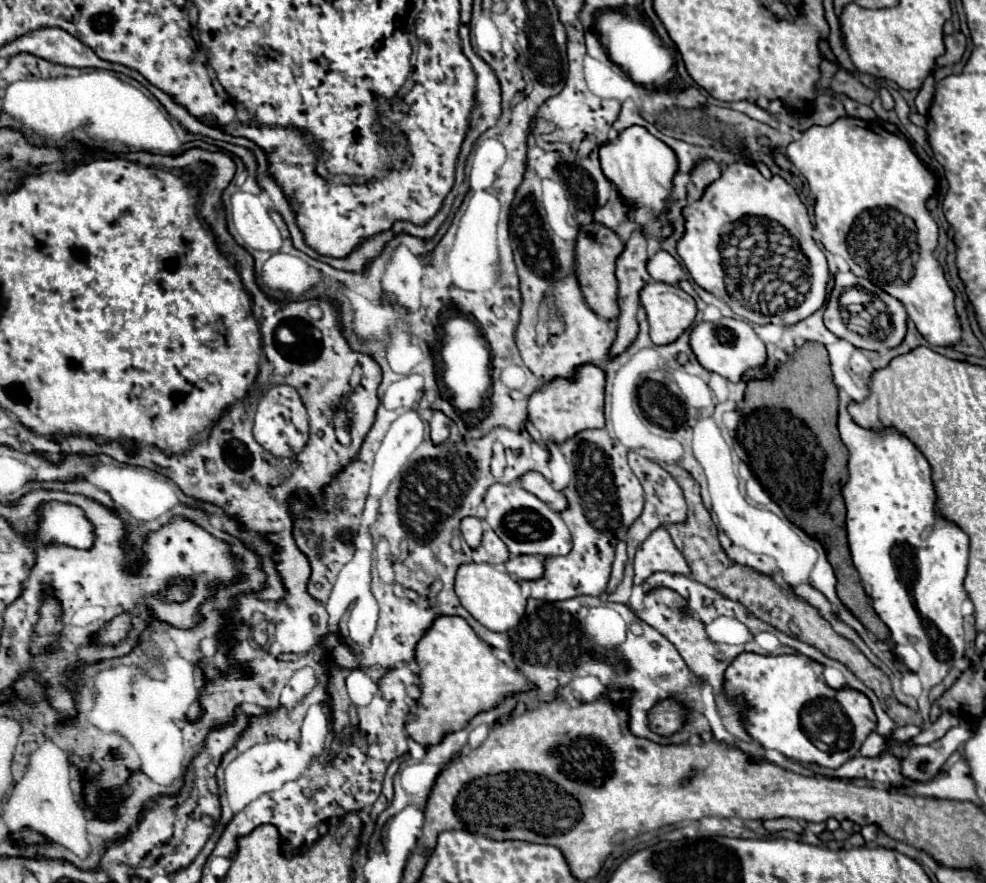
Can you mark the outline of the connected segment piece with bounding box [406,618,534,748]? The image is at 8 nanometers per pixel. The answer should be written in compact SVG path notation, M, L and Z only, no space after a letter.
M438 618L432 630L420 638L416 656L420 668L420 698L414 706L414 720L406 724L406 730L424 748L440 744L444 736L462 730L476 714L500 706L506 696L534 688L524 674L498 660L464 618Z

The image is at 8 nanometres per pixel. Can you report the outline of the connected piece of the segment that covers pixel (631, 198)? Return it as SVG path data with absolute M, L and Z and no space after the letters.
M634 124L600 146L600 166L604 176L618 190L622 202L632 208L632 222L640 226L642 234L650 236L656 242L666 240L674 232L672 224L662 220L668 214L674 192L672 178L678 172L678 158L674 150L656 136L652 136L644 126Z

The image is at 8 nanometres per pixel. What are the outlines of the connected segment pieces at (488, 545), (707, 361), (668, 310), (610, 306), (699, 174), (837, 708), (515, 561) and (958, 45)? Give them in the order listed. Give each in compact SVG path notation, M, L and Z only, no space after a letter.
M492 530L484 532L482 546L486 548L486 552L490 556L490 564L504 564L510 558L510 552L508 552L506 544Z
M720 318L716 324L702 322L698 324L692 334L690 334L690 346L698 358L698 362L710 370L716 372L730 382L740 382L742 376L748 370L760 368L766 364L766 346L754 332L754 328L744 322L744 320L734 320L734 318Z
M650 282L640 292L640 304L650 316L650 340L658 346L676 342L696 318L696 302L680 286Z
M588 224L578 232L576 238L576 260L578 260L578 282L580 290L586 298L586 304L602 318L616 320L618 318L618 280L614 276L616 258L624 250L624 242L620 236L606 228L604 224Z
M700 162L700 166L696 166L696 170L692 170L692 174L690 174L688 198L690 200L700 200L704 190L716 178L720 178L720 166L716 166L716 162Z
M740 654L724 674L724 694L730 700L742 698L742 726L762 748L776 750L786 758L794 758L804 764L818 764L824 768L840 768L844 762L858 756L858 750L866 736L876 728L876 716L872 712L870 700L850 688L832 690L822 678L822 666L802 654L784 656L760 656L760 654Z
M512 556L506 562L506 570L518 580L540 580L544 574L544 560L540 556Z
M952 32L950 36L944 36L946 52L938 58L938 66L946 64L955 64L962 58L966 50L966 36L962 32Z

